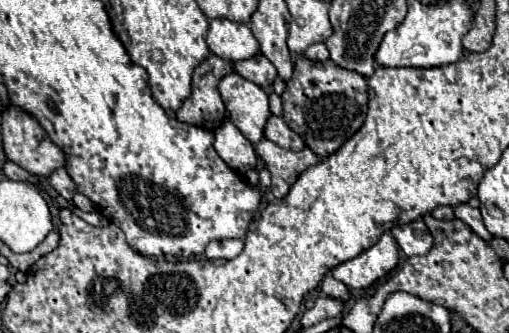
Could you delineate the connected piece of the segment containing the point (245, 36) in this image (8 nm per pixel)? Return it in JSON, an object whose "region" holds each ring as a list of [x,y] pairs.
{"region":[[[226,18],[210,20],[206,44],[216,56],[230,60],[230,62],[246,60],[254,56],[260,48],[258,40],[254,38],[254,34],[250,32],[246,24],[232,22]]]}

